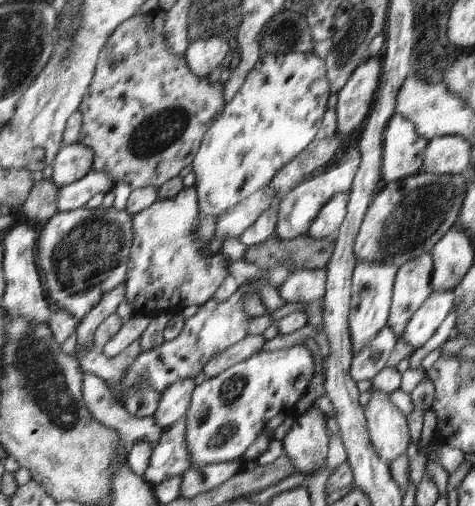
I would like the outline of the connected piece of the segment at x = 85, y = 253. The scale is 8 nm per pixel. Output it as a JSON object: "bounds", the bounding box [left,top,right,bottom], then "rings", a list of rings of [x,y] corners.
{"bounds":[38,206,134,321],"rings":[[[83,206],[60,211],[40,226],[38,260],[47,273],[49,291],[61,293],[67,289],[67,312],[77,320],[81,321],[105,294],[125,280],[134,236],[131,218],[126,208],[118,211],[113,206]]]}

